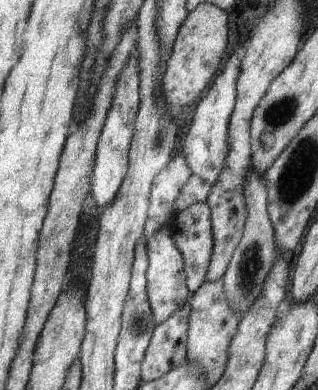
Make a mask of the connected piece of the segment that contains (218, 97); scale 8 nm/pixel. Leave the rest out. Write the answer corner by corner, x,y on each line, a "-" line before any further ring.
239,55
239,59
233,57
229,63
226,63
225,69
218,75
213,88
198,103
194,119
183,145
183,155
193,175
189,179
182,196
177,200
175,207
173,207
175,217
179,216
181,211
185,211
191,205
198,202
208,202
209,195
211,195
225,171
225,161
228,160
229,153
231,153
231,147
229,147
229,125
231,125
233,113
237,106
237,85
241,75
241,65
243,65
242,58
243,56

